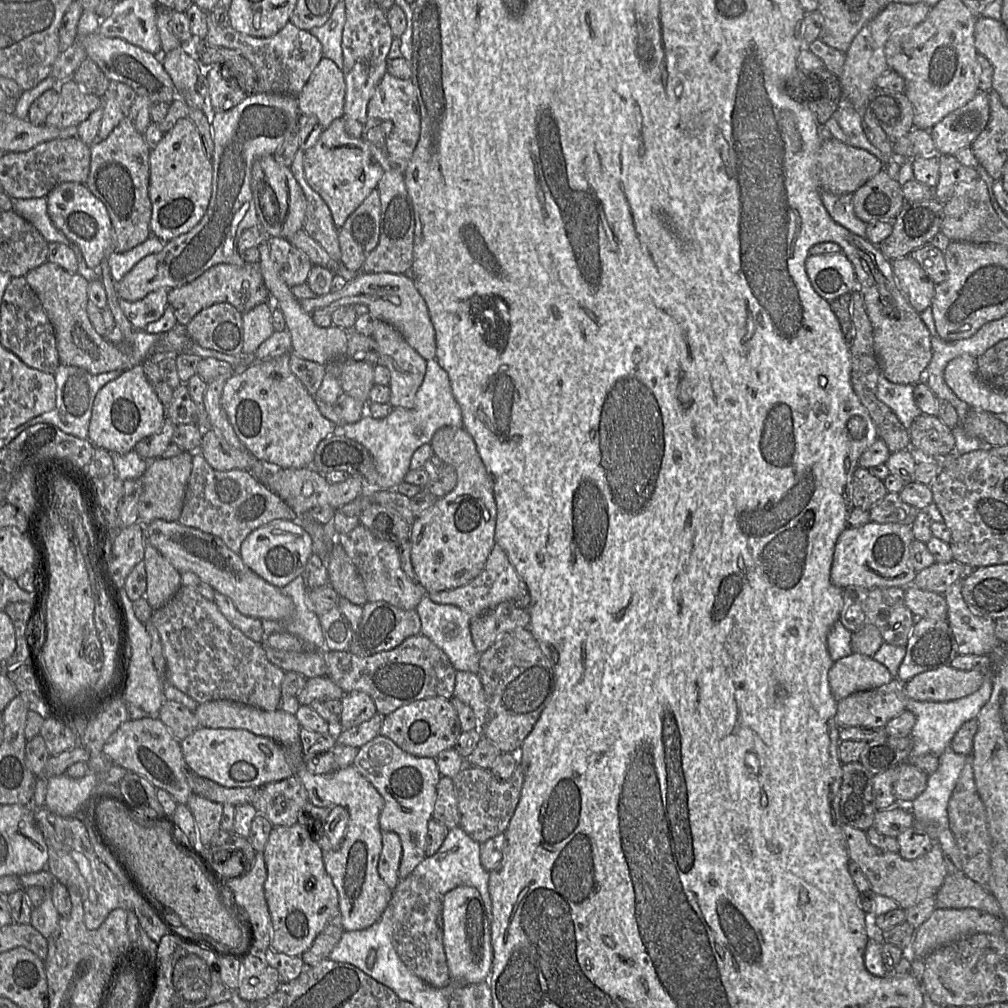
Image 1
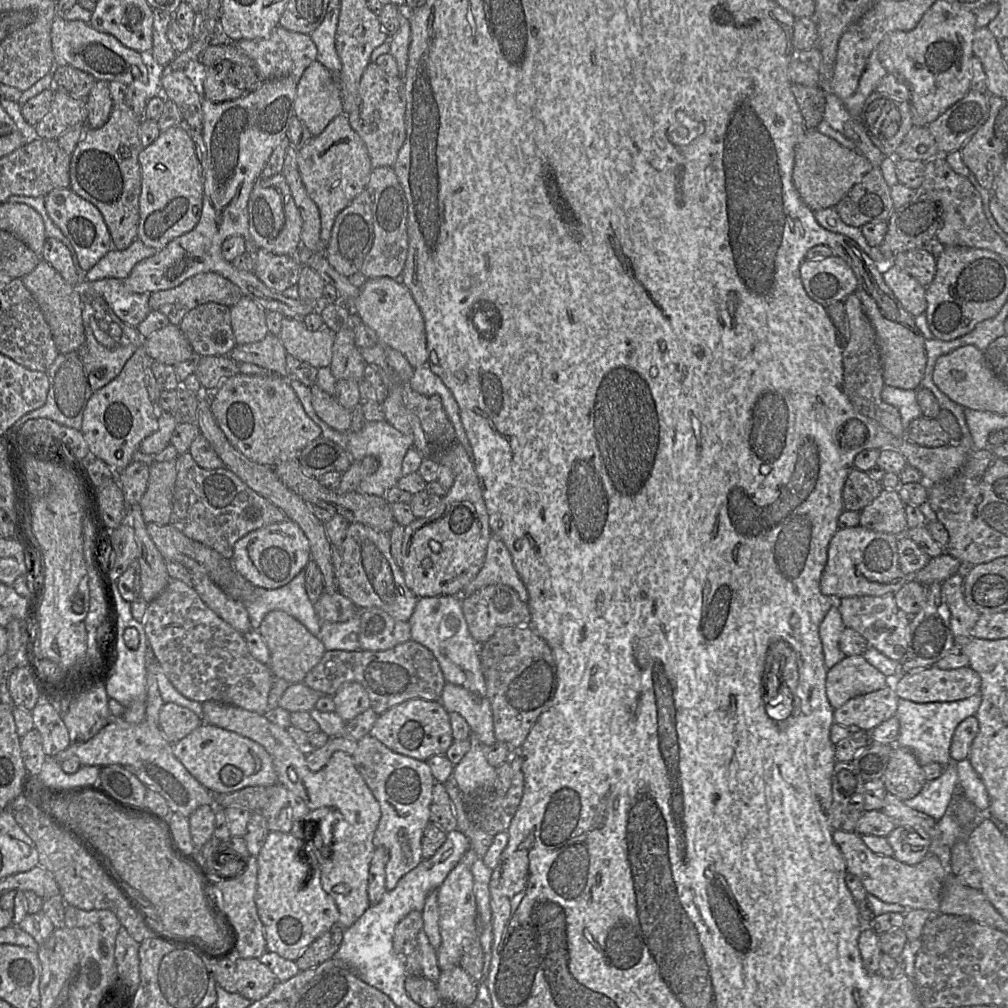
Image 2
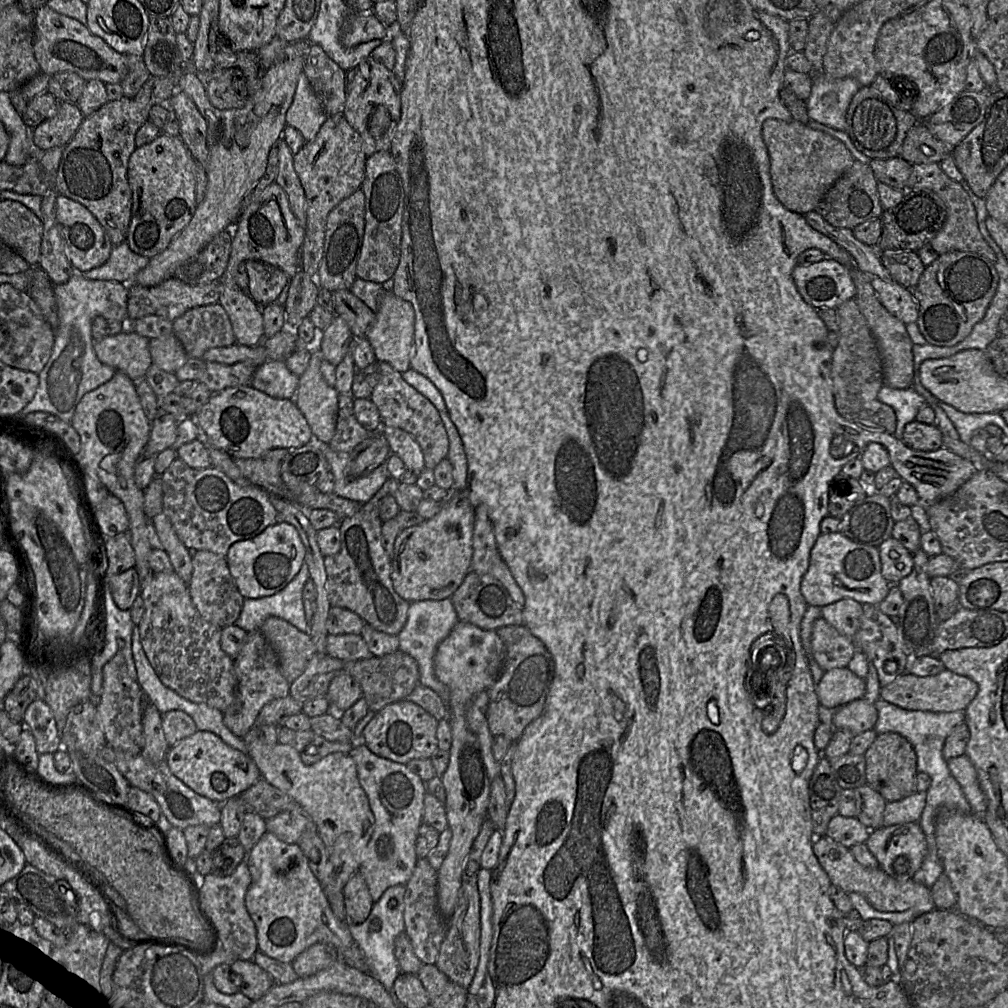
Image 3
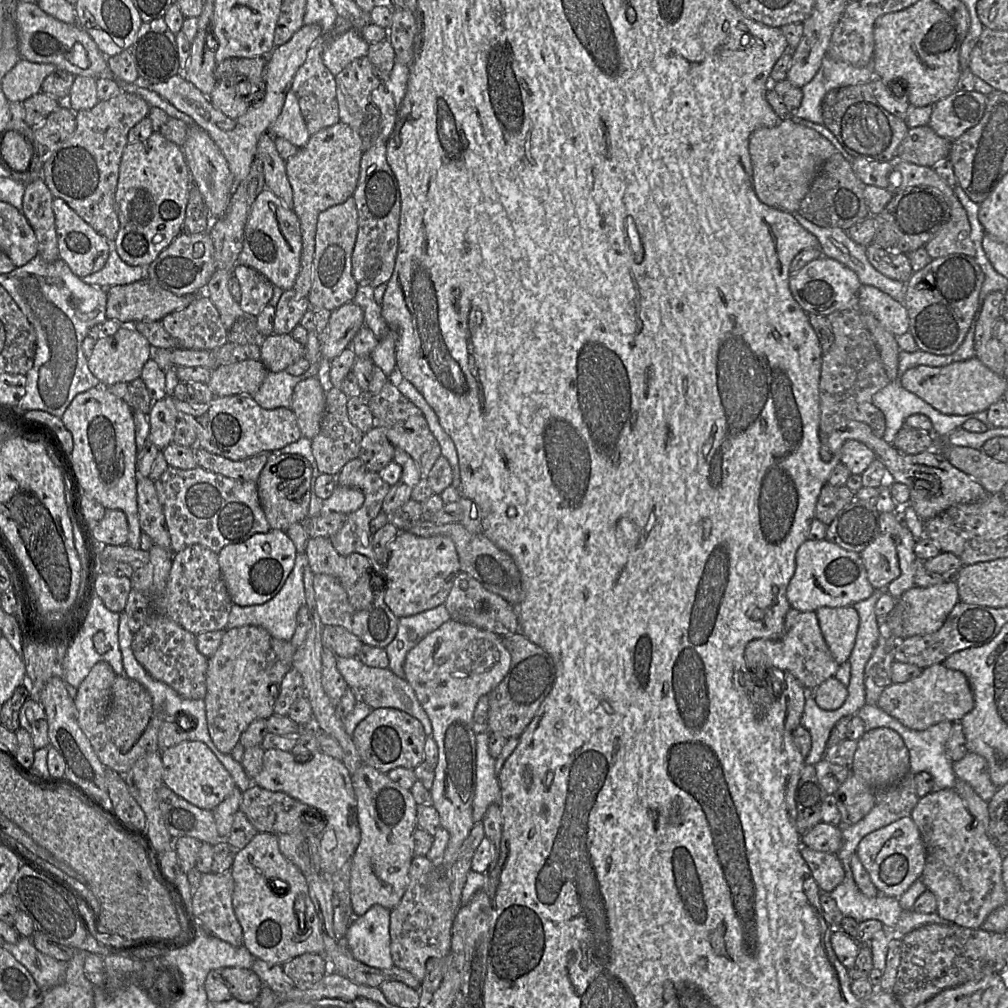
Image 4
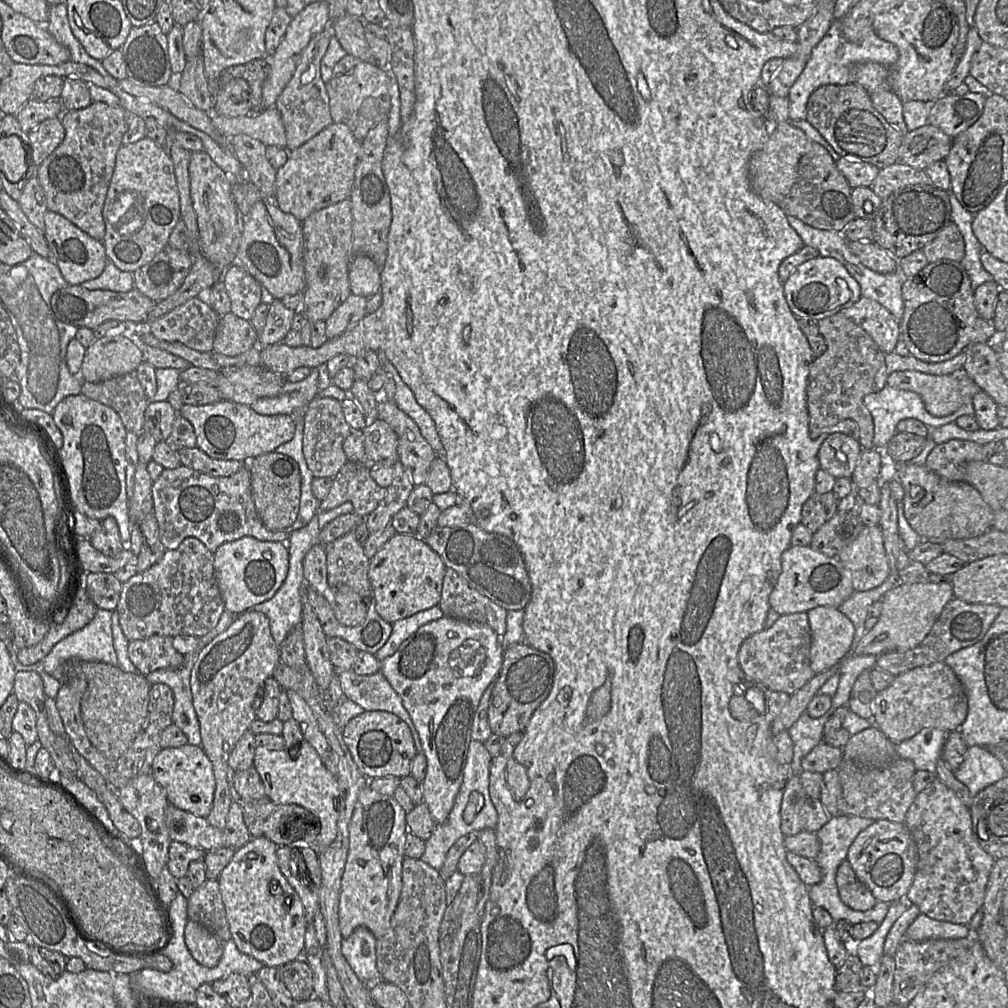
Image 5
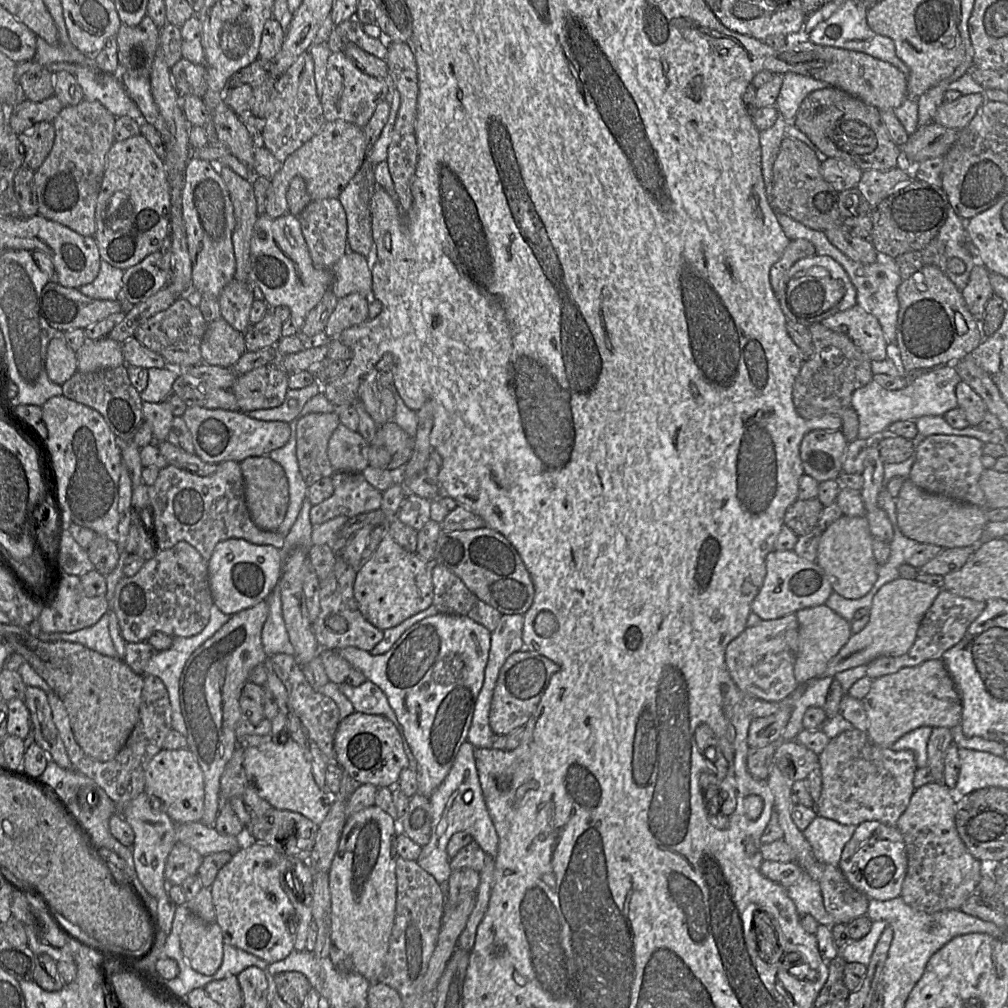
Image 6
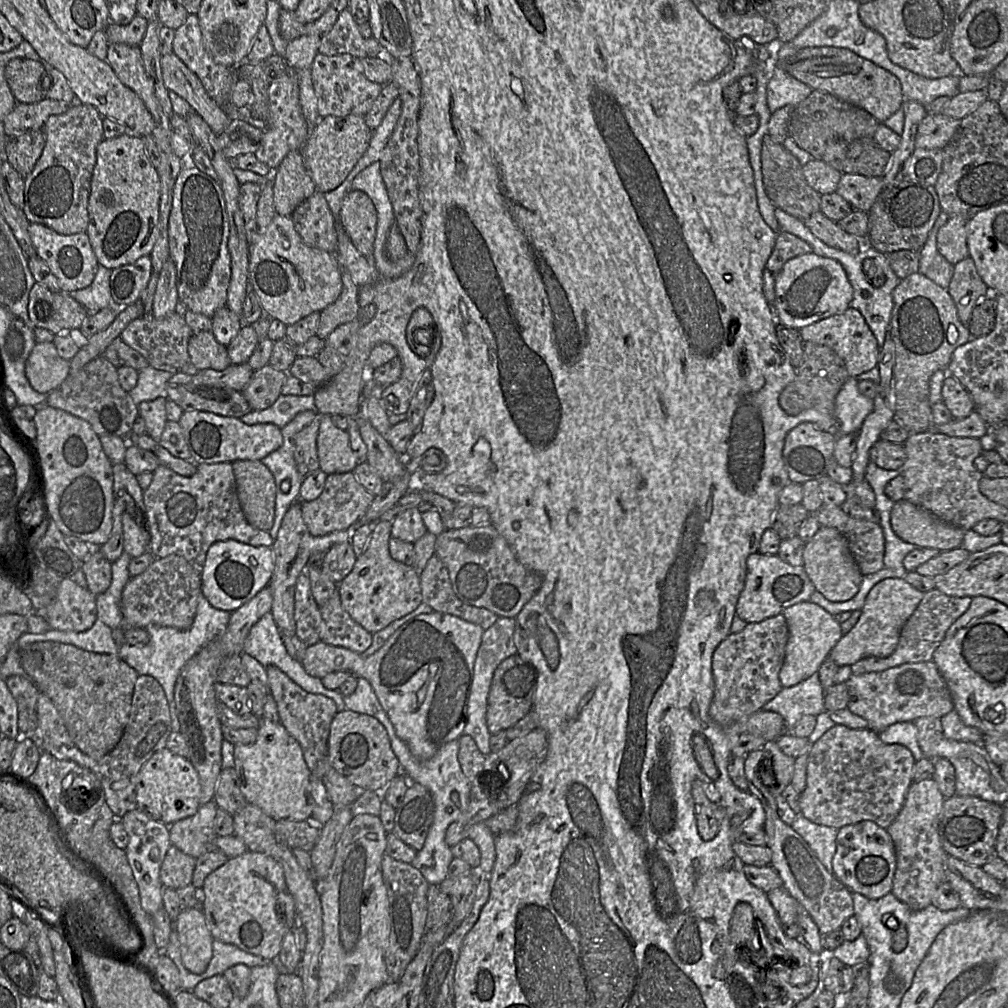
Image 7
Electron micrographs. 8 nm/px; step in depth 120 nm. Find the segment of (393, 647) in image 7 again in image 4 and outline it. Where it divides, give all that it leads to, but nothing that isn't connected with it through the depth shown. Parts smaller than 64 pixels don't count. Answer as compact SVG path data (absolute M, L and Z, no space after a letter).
M449 620L438 629L426 635L407 654L403 670L404 678L414 689L432 725L432 737L438 746L438 761L435 779L430 789L431 804L436 808L441 828L449 832L449 841L444 853L441 869L446 871L455 862L459 851L475 823L472 805L476 792L476 734L473 730L473 716L479 699L490 692L504 679L510 666L510 654L499 635Z

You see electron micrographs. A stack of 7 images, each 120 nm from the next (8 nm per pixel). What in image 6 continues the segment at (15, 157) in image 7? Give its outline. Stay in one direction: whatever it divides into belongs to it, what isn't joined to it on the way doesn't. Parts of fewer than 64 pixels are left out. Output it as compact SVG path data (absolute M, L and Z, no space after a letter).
M39 122L35 124L28 132L19 135L23 147L24 166L32 171L36 171L44 162L50 153L55 138L55 129L52 122Z

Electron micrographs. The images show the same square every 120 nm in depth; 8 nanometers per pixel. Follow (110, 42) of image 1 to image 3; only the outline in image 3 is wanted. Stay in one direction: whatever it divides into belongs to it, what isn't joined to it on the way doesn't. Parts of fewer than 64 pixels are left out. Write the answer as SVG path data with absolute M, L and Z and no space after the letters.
M48 6L34 13L34 56L42 73L74 72L84 80L99 80L104 84L120 84L128 73L126 55L110 47L102 38L92 34L88 27Z

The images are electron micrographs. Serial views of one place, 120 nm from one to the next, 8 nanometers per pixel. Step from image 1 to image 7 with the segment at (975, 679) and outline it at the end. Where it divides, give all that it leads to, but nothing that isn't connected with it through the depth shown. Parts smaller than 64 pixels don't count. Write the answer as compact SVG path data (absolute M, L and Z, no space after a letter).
M932 660L919 663L906 663L881 672L870 672L860 675L853 674L845 683L849 693L846 708L852 713L863 717L868 722L868 728L877 734L897 722L914 722L920 717L927 716L940 719L955 709L949 688Z

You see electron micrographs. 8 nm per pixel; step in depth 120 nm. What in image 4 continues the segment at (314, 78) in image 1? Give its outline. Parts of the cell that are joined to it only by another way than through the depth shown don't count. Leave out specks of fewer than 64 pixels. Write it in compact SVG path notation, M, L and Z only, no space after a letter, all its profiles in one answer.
M289 91L287 94L280 115L270 126L267 133L275 138L284 138L297 148L304 147L309 141L311 135L294 92Z

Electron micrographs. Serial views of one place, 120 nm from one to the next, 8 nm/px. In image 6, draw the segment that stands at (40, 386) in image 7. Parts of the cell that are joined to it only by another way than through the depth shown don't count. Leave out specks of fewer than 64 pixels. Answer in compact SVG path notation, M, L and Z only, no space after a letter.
M63 337L50 340L45 360L45 370L49 379L62 385L77 370L77 355L66 343Z

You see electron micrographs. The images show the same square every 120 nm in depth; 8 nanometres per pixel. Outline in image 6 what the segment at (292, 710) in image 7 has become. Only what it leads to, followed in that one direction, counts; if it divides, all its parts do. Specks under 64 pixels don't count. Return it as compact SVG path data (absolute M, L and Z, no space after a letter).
M275 654L269 656L268 666L286 687L289 704L293 712L300 719L309 739L314 742L327 761L334 761L334 738L340 721L339 708L335 701L316 690L307 681L302 665L294 655Z

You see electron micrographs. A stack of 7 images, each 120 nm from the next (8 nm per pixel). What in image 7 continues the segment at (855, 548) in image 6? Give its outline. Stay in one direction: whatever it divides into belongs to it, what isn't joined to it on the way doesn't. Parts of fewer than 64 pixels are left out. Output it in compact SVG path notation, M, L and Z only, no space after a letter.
M821 527L808 541L803 550L803 569L819 592L831 602L845 602L859 591L863 575L861 574L846 538L835 528Z

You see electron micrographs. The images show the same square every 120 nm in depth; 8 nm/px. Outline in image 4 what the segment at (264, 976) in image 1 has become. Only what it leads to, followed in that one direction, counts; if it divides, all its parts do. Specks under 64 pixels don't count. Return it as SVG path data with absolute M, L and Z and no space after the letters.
M225 967L221 975L232 997L244 1003L255 1002L264 986L251 968Z

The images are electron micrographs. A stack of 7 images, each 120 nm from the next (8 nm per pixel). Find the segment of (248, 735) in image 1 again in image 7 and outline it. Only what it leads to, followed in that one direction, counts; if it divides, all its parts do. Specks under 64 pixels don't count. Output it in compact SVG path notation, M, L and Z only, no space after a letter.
M167 747L156 752L141 768L136 785L137 808L152 819L168 826L193 816L200 807L201 784L199 775L185 757Z

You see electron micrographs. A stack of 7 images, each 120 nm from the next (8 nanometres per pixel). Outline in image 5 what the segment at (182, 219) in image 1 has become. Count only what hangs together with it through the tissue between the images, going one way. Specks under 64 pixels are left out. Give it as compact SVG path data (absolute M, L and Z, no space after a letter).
M144 137L122 145L103 207L106 256L121 271L134 272L149 263L169 242L181 218L174 164L168 152Z

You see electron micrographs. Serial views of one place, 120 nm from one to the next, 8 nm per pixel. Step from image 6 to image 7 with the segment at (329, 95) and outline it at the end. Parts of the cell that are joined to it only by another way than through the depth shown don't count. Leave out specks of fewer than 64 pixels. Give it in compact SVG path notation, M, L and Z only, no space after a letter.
M318 53L315 56L310 69L320 118L349 115L364 117L382 91L383 85L368 80L362 72L355 69L355 59L350 54L326 56Z

